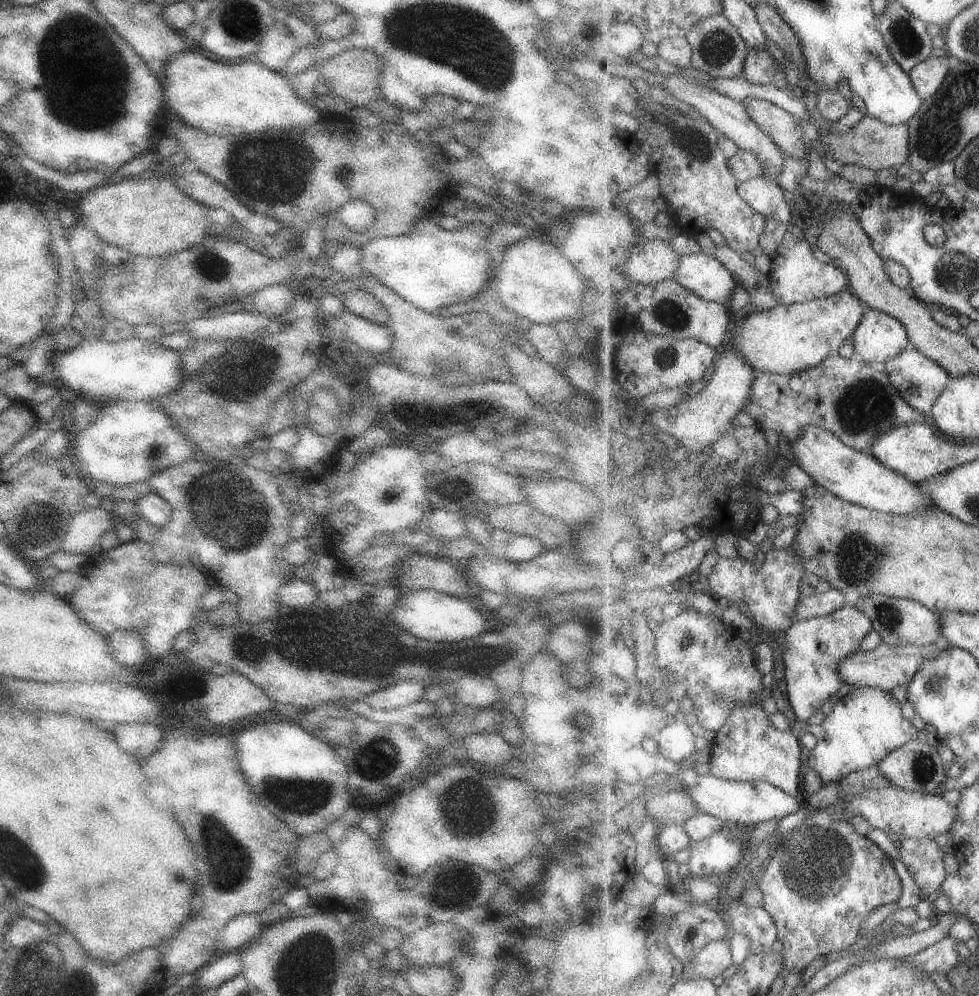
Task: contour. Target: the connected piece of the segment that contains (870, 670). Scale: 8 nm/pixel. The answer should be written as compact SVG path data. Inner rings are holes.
M944 635L938 642L926 646L915 644L896 646L883 642L874 650L865 652L860 649L848 658L844 658L844 662L840 662L839 672L842 674L842 678L855 688L874 687L892 692L898 686L908 687L908 684L914 680L914 676L918 674L918 670L926 664L926 660L938 658L942 652L946 652L946 648L953 648L953 646Z

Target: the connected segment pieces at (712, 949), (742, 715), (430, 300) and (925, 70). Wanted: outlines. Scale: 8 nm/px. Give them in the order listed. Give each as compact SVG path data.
M731 935L708 944L708 946L696 956L696 960L690 962L688 970L692 972L692 979L716 978L716 976L724 974L724 972L734 964L730 937Z
M762 702L754 704L754 706L738 706L735 711L726 711L727 717L725 725L719 730L714 738L711 746L711 774L718 778L734 781L766 781L778 788L781 788L790 794L790 796L800 796L800 782L802 782L802 741L788 729L779 730L776 726L769 724L770 718L766 714L766 710L762 708Z
M426 216L408 234L377 238L363 246L361 273L376 278L429 313L450 304L468 302L479 296L489 282L488 234L490 227L480 221L449 231Z
M934 54L921 62L911 72L911 78L916 90L925 101L934 97L944 86L949 74L952 72L952 62L948 56L938 57Z

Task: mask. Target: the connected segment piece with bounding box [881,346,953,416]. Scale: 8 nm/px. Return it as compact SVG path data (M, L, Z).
M909 347L900 356L888 360L884 365L888 374L891 374L892 384L898 388L899 393L906 399L906 402L914 408L918 408L922 414L931 416L940 396L953 381L952 375L940 363L932 360L916 347Z

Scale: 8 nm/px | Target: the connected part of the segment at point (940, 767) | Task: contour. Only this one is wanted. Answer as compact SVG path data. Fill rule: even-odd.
M918 739L910 741L898 750L891 752L880 764L884 776L897 787L911 789L924 794L939 794L944 790L948 776L948 763L942 760L942 754L936 746L921 742Z

